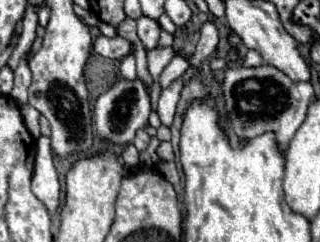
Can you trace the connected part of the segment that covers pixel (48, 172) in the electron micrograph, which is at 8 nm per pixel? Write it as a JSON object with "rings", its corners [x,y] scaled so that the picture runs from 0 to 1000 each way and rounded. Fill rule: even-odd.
{"rings":[[[128,562],[116,579],[116,653],[109,653],[109,702],[97,736],[97,785],[147,851],[153,876],[172,876],[184,860],[191,769],[166,686],[166,645],[159,645],[159,603],[147,562]]]}

